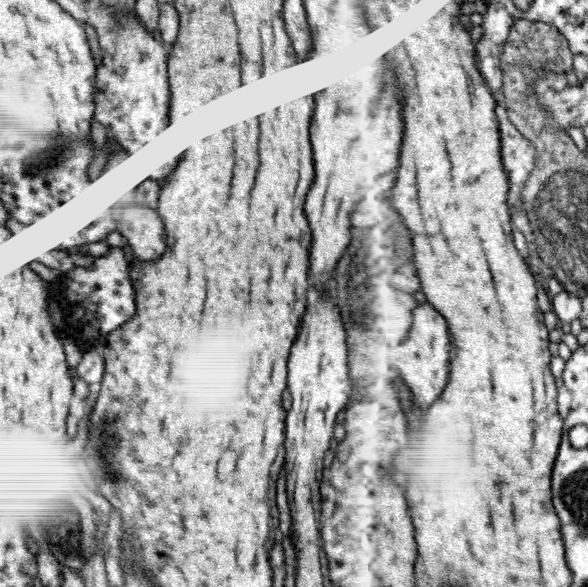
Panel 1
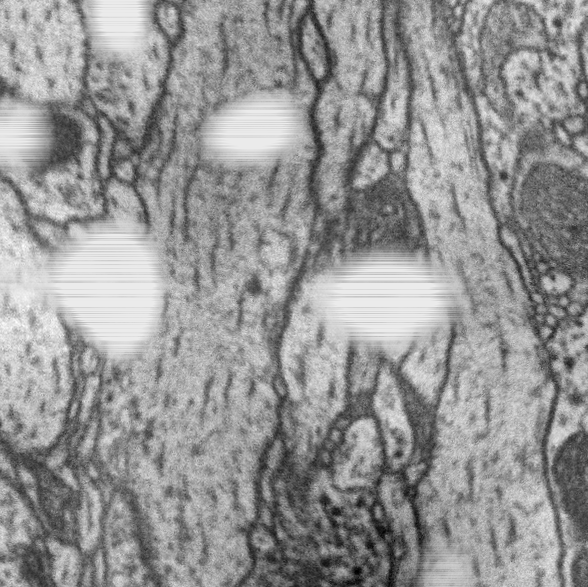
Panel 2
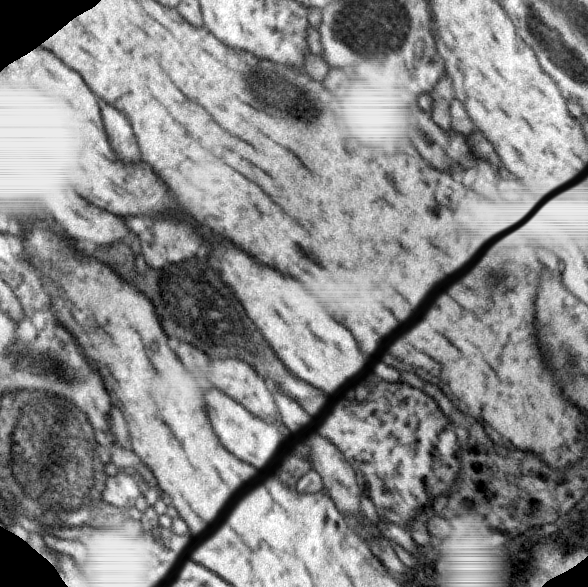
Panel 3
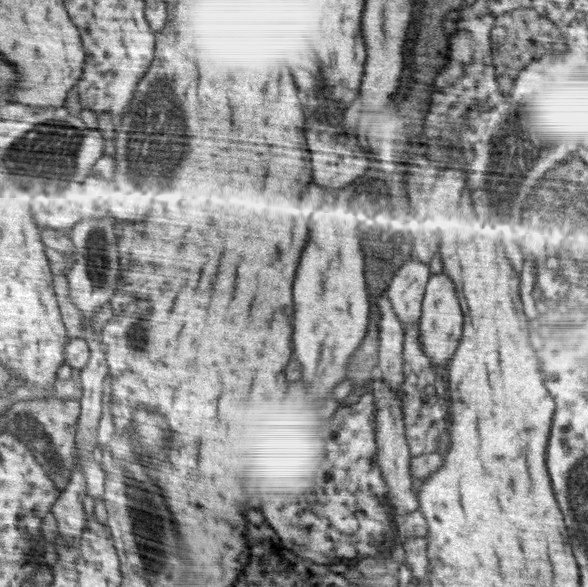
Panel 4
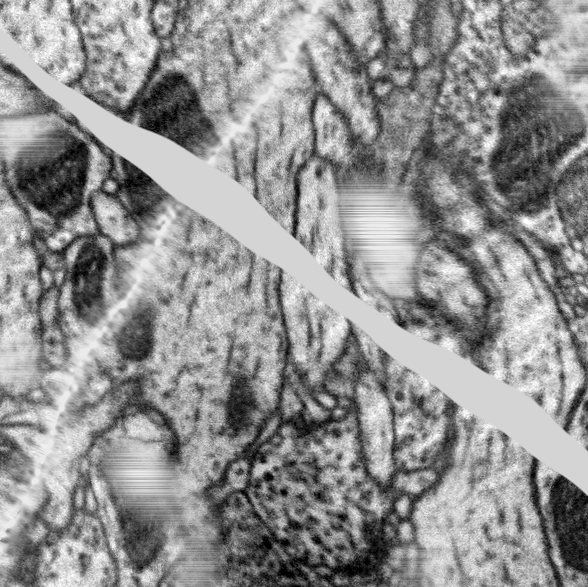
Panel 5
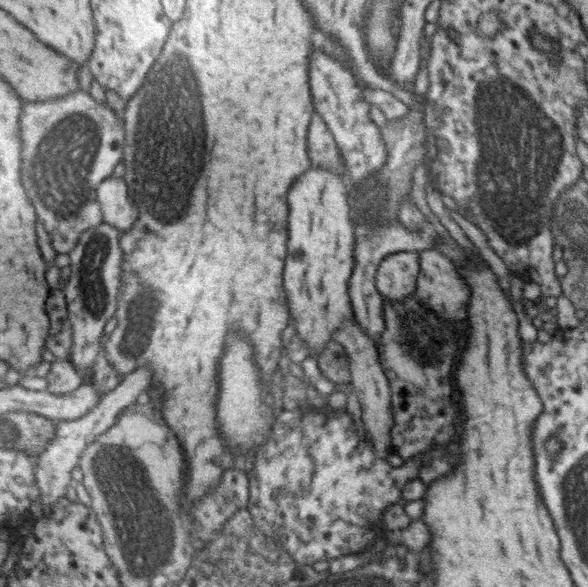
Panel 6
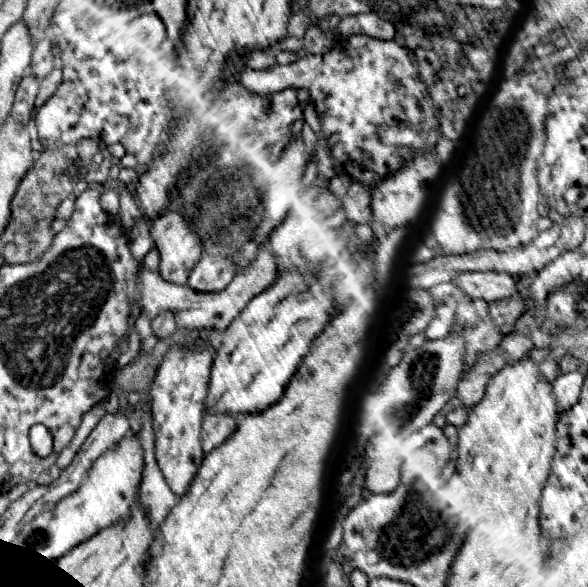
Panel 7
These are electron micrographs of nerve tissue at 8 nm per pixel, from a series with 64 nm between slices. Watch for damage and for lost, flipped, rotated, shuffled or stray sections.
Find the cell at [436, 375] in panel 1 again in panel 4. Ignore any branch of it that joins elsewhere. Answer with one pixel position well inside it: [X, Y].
[443, 326]

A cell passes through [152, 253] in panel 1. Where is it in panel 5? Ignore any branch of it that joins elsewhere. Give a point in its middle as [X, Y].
[117, 223]

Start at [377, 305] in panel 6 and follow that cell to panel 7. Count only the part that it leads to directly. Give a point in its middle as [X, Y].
[42, 346]

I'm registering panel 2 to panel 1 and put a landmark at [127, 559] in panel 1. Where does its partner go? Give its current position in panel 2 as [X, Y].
[115, 542]

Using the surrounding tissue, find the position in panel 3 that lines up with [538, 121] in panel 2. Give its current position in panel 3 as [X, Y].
[0, 369]

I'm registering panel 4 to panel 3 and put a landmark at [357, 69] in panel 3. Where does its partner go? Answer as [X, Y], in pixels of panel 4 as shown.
[82, 175]

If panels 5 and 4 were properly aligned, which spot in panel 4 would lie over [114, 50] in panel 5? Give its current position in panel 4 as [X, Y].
[109, 43]

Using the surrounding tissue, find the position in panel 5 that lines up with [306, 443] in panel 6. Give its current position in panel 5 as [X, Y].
[307, 452]

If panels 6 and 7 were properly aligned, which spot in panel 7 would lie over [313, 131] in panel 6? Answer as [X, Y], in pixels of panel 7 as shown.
[216, 437]

